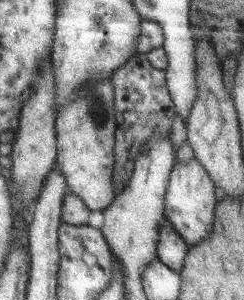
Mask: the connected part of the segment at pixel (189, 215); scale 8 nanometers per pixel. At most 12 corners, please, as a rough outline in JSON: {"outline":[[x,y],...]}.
{"outline":[[195,157],[175,164],[164,212],[189,247],[210,237],[219,190]]}

